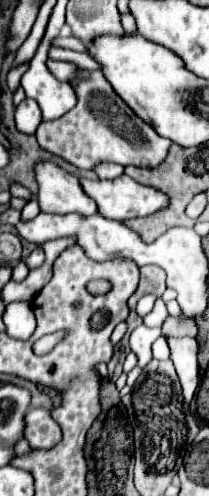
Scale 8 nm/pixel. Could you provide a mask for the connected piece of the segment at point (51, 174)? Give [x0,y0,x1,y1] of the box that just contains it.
[34,161,98,213]

